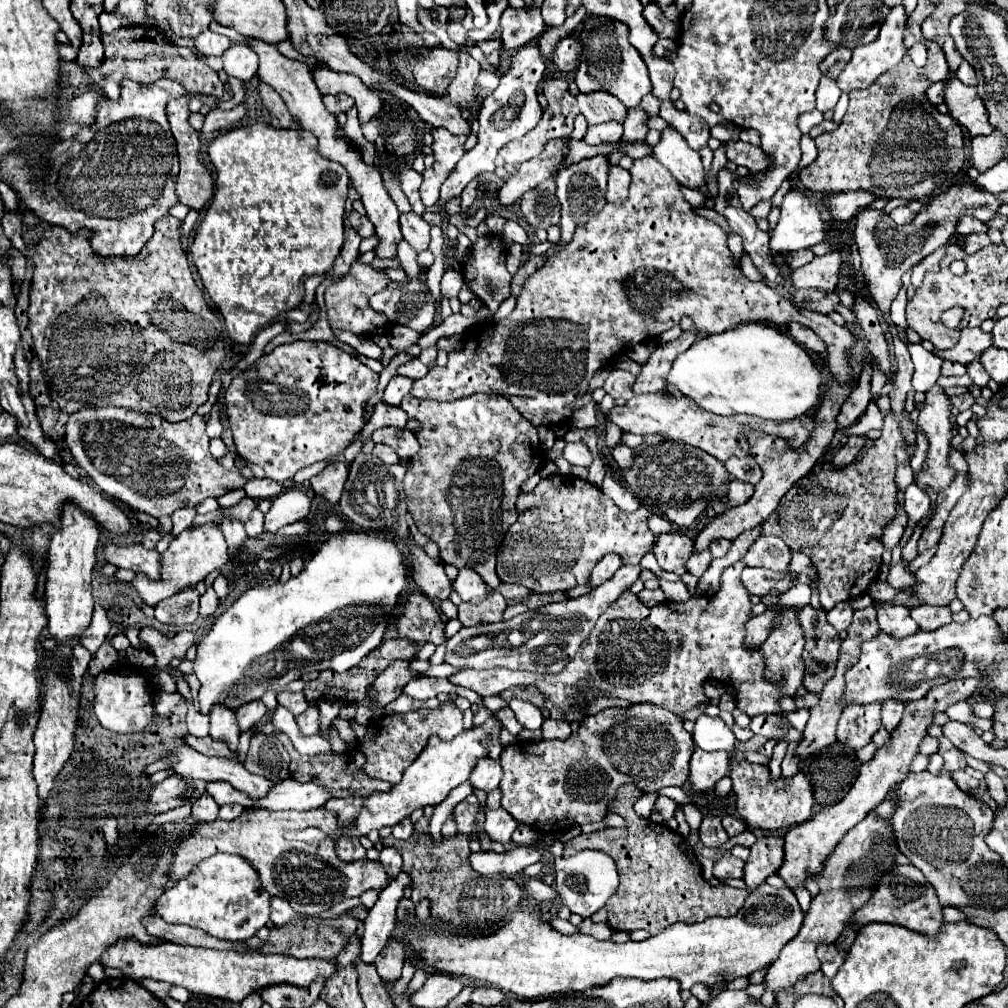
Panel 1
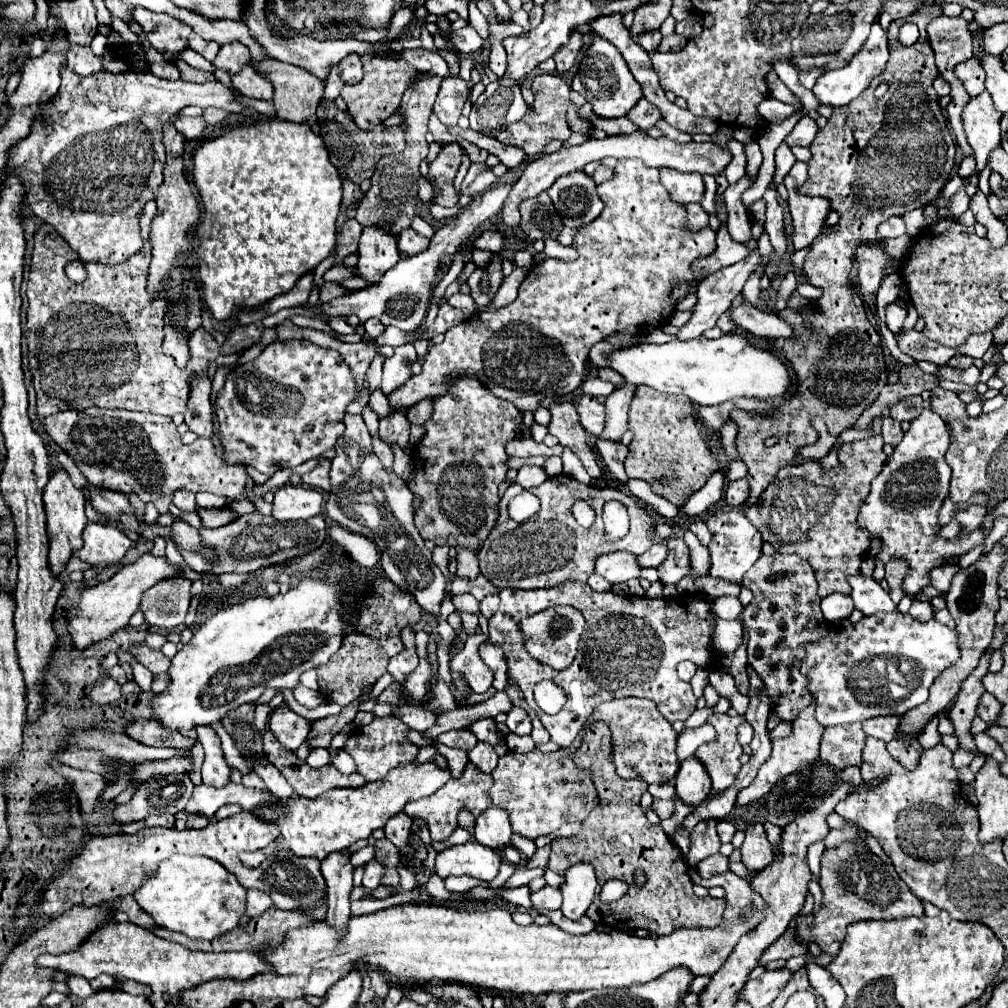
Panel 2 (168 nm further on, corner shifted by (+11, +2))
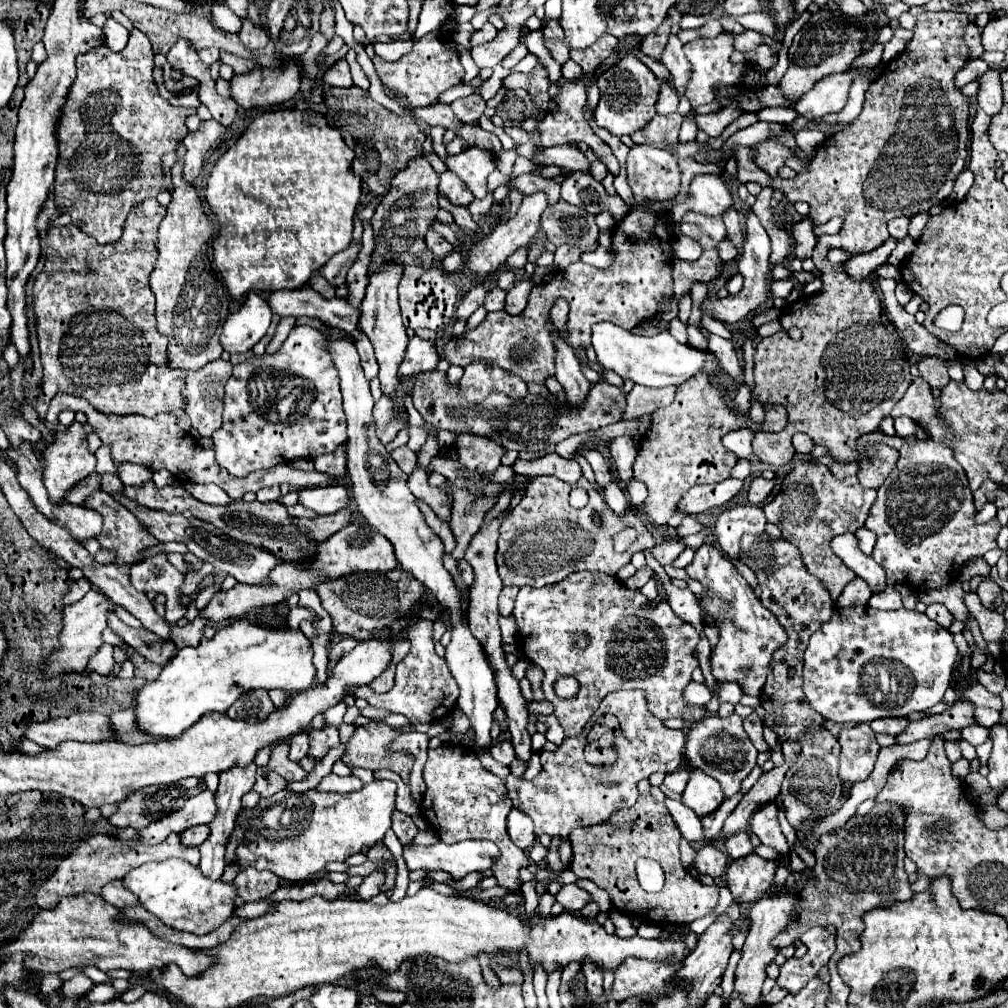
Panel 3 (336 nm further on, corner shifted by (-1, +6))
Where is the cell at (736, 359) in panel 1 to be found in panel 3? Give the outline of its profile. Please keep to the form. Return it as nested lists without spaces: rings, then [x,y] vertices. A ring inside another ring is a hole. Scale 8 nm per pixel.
[[[597,323],[593,327],[593,349],[597,353],[599,363],[605,369],[615,371],[623,379],[631,379],[633,383],[647,387],[667,387],[667,385],[683,385],[693,375],[705,375],[711,381],[717,381],[721,367],[719,359],[709,349],[697,349],[689,343],[677,343],[677,339],[669,333],[669,329],[661,329],[655,337],[639,337],[631,331],[625,331],[613,323]]]

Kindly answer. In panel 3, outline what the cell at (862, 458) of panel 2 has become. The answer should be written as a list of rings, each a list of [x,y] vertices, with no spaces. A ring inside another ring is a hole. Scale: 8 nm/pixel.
[[[803,461],[783,477],[779,493],[763,507],[763,513],[769,523],[777,523],[785,541],[799,547],[807,569],[817,575],[817,579],[829,587],[833,599],[837,599],[845,583],[855,579],[855,573],[849,571],[845,563],[831,551],[831,539],[837,533],[849,533],[863,527],[875,497],[877,489],[863,487],[857,477],[835,479],[825,465]]]

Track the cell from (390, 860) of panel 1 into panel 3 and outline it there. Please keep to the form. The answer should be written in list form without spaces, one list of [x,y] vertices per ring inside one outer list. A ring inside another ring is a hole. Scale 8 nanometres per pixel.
[[[373,871],[371,875],[365,877],[363,885],[357,887],[357,893],[361,899],[369,899],[369,897],[375,897],[377,893],[381,893],[381,887],[385,883],[385,873],[383,871]]]

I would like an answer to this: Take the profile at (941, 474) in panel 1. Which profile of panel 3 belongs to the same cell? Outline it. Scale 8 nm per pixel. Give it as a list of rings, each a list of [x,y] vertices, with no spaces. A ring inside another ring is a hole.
[[[915,439],[913,445],[903,445],[899,451],[899,461],[885,483],[877,489],[877,501],[873,503],[865,527],[877,535],[873,547],[873,559],[881,563],[887,573],[887,583],[905,583],[911,589],[939,589],[957,579],[961,567],[973,559],[983,557],[989,549],[997,547],[997,535],[1001,523],[991,519],[989,523],[975,523],[973,495],[967,485],[963,467],[955,461],[953,449],[941,445],[935,439]]]

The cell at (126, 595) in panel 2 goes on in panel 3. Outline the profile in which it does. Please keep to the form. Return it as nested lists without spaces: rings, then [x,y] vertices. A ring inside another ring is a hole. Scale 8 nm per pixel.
[[[89,591],[83,599],[65,607],[65,611],[63,611],[63,631],[61,631],[61,649],[47,659],[45,669],[43,669],[45,677],[53,677],[57,673],[67,673],[67,671],[87,669],[89,659],[103,645],[101,635],[107,629],[107,617],[111,613],[113,613],[111,601],[97,591]]]

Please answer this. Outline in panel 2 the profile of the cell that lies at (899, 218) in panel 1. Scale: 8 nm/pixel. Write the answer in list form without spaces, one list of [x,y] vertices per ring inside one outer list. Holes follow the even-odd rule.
[[[891,217],[879,225],[879,235],[883,238],[895,238],[905,233],[905,223],[901,217]]]

